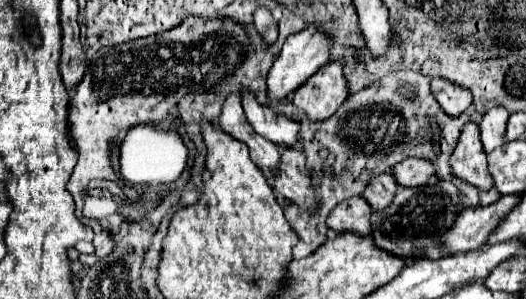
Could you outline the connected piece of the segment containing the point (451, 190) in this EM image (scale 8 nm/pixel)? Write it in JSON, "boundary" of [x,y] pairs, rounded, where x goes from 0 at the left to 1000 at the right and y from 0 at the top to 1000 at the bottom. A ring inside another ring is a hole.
{"boundary":[[[776,525],[760,538],[753,559],[745,559],[745,579],[719,585],[700,612],[688,659],[703,679],[711,706],[722,706],[707,719],[707,793],[715,799],[719,826],[726,826],[730,839],[753,860],[772,860],[772,866],[791,860],[791,853],[810,853],[814,866],[837,866],[848,853],[848,833],[837,826],[837,793],[844,773],[852,773],[863,753],[878,699],[875,692],[878,652],[871,625],[852,605],[806,619],[825,585],[829,585],[829,565],[821,538],[798,532],[798,525]],[[757,612],[768,625],[760,625],[760,639],[753,645]]]}

